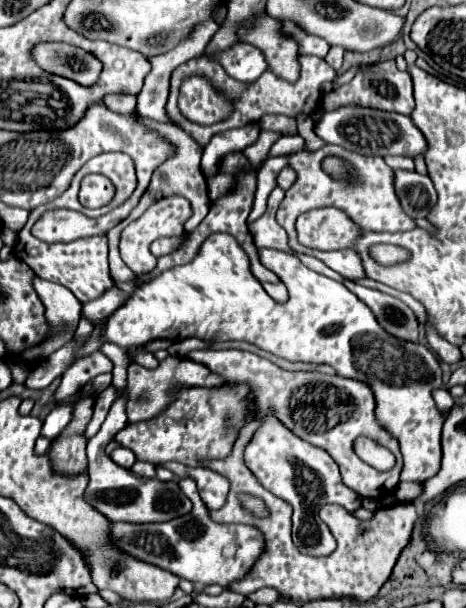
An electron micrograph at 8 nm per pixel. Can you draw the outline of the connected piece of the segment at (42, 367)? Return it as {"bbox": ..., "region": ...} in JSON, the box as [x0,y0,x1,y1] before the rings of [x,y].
{"bbox":[24,233,444,484],"region":[[[214,233],[202,244],[192,262],[164,270],[150,282],[136,286],[132,296],[104,320],[102,328],[94,328],[84,342],[76,338],[68,340],[34,366],[24,384],[28,388],[46,388],[78,358],[98,352],[106,342],[128,348],[144,346],[158,338],[182,340],[198,336],[214,342],[246,340],[286,360],[330,364],[338,376],[368,382],[376,396],[378,420],[400,442],[404,456],[400,482],[424,484],[432,478],[440,470],[440,434],[444,422],[430,394],[442,386],[442,370],[436,356],[422,344],[386,336],[362,300],[344,284],[308,270],[294,254],[258,248],[258,256],[264,268],[272,270],[280,282],[286,284],[286,304],[276,304],[264,292],[262,284],[250,274],[248,256],[232,235]]]}

